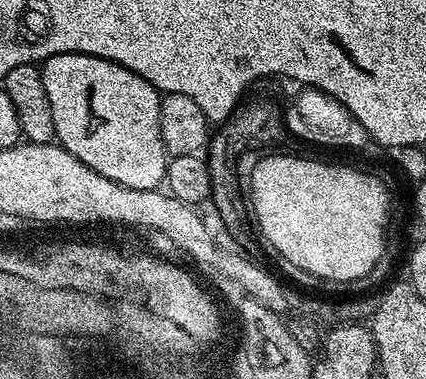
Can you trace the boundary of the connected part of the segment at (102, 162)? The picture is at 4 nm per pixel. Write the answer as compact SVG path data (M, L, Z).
M86 53L51 55L46 61L40 62L39 68L43 75L43 88L47 90L47 99L51 103L51 115L55 119L57 141L68 153L75 155L75 159L79 159L79 163L87 163L87 167L91 167L91 171L99 171L99 175L103 175L123 187L156 189L164 182L167 154L165 144L163 143L163 135L159 131L159 107L161 106L162 94L154 85L147 83L147 79L143 79L139 75L127 71L127 67L123 67L119 63L108 61L95 55L87 55Z

